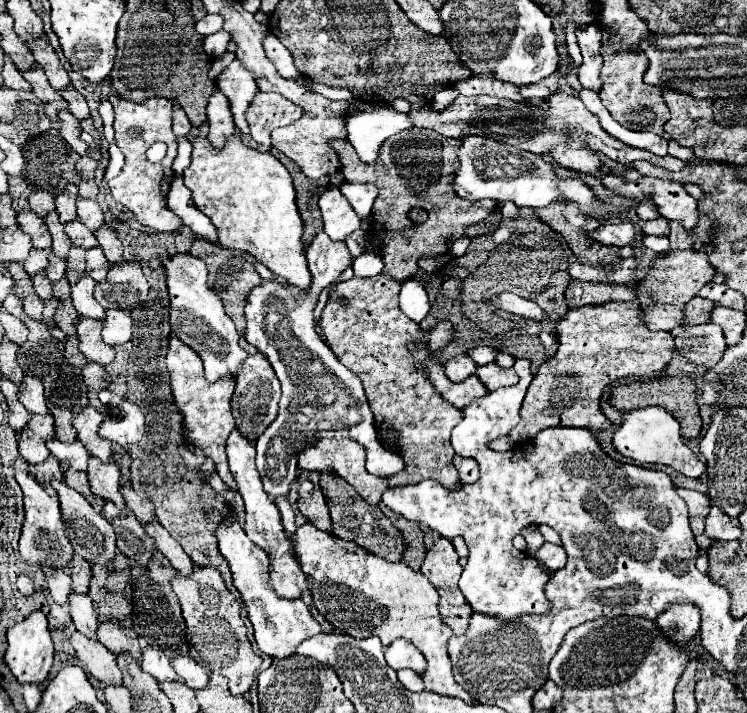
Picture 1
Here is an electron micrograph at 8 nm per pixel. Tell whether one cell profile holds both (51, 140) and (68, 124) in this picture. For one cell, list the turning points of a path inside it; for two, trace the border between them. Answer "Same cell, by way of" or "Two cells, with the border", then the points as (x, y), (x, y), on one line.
Two cells, with the border (57, 126), (62, 139), (77, 154), (80, 154), (80, 157)

